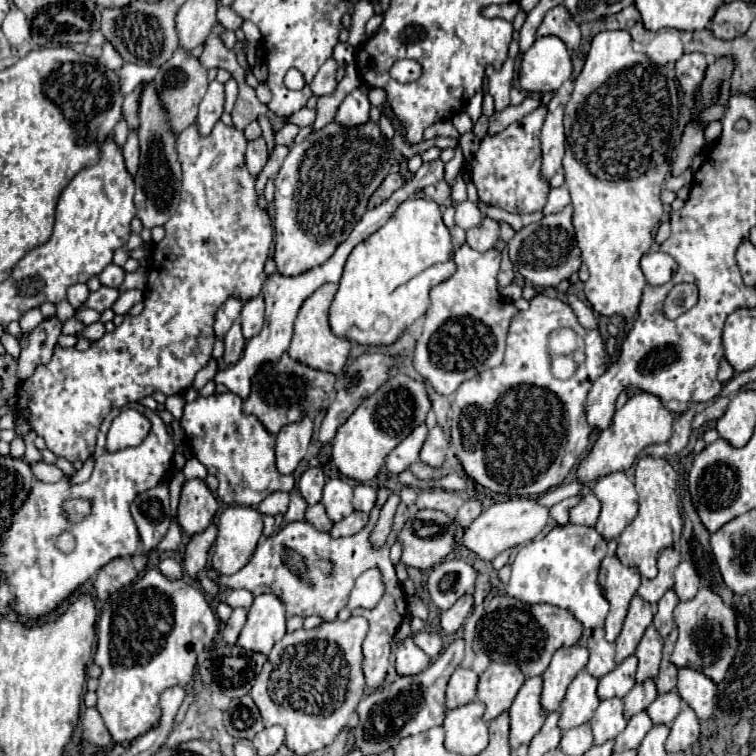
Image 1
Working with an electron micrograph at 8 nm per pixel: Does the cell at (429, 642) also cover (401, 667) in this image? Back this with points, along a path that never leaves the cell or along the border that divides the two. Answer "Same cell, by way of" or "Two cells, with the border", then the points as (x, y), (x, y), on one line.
Two cells, with the border (412, 635), (414, 643), (432, 659)

